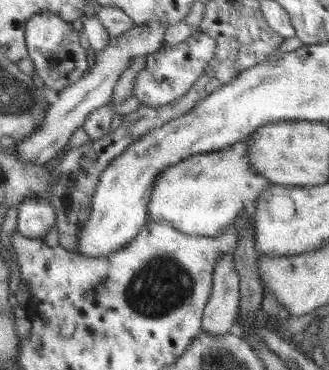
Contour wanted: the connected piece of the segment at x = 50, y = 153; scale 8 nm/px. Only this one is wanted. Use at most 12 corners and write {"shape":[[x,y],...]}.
{"shape":[[167,22],[134,26],[108,42],[82,78],[57,94],[40,126],[17,143],[44,165],[91,111],[108,105],[132,57],[163,47]]}

